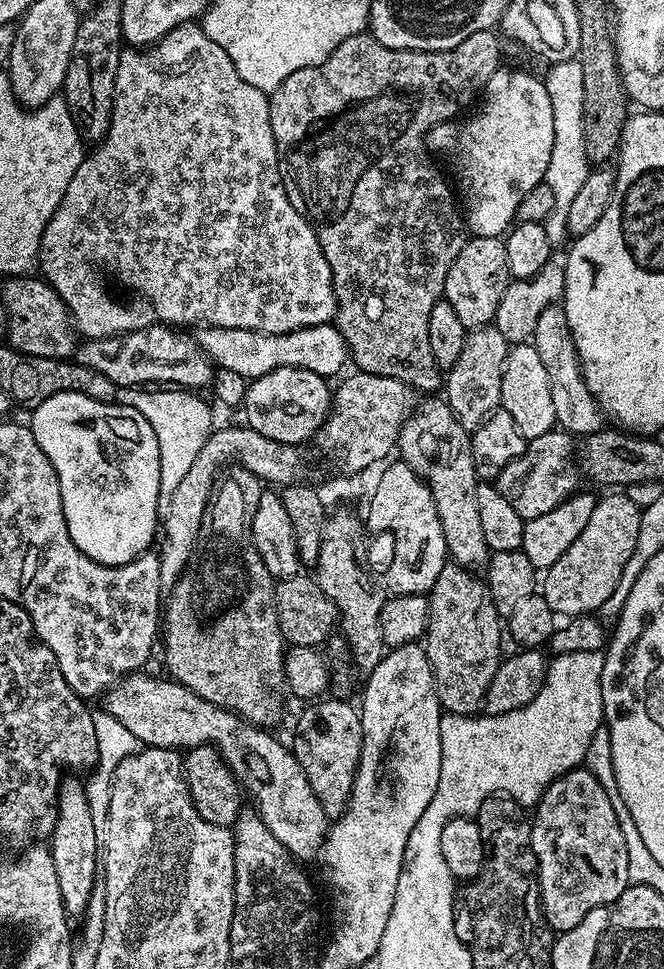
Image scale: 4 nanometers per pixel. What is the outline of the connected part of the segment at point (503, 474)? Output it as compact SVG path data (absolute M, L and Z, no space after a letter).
M553 430L528 441L526 450L497 474L494 483L498 494L502 494L524 520L550 514L554 506L569 500L581 487L582 473L576 463L576 449L572 433L563 430Z

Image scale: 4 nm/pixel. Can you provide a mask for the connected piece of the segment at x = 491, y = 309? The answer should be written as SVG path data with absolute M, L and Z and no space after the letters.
M472 236L465 239L458 258L454 258L446 274L443 299L454 306L454 314L458 314L464 328L487 328L495 321L498 302L509 283L504 240L499 236Z

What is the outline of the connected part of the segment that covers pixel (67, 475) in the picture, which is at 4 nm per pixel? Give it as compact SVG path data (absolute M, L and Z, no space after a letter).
M78 392L56 393L33 407L30 414L34 438L44 445L46 458L50 458L50 466L58 474L62 510L74 546L99 564L128 564L149 551L157 539L158 517L162 512L158 506L160 463L154 426L130 406L98 402Z

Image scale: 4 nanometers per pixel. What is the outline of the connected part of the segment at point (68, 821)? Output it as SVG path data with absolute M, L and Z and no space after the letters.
M71 778L60 781L60 793L56 796L56 825L50 837L50 851L54 858L54 874L58 874L58 890L62 890L64 911L72 918L83 917L90 902L94 874L98 870L98 824L90 814L88 788Z

